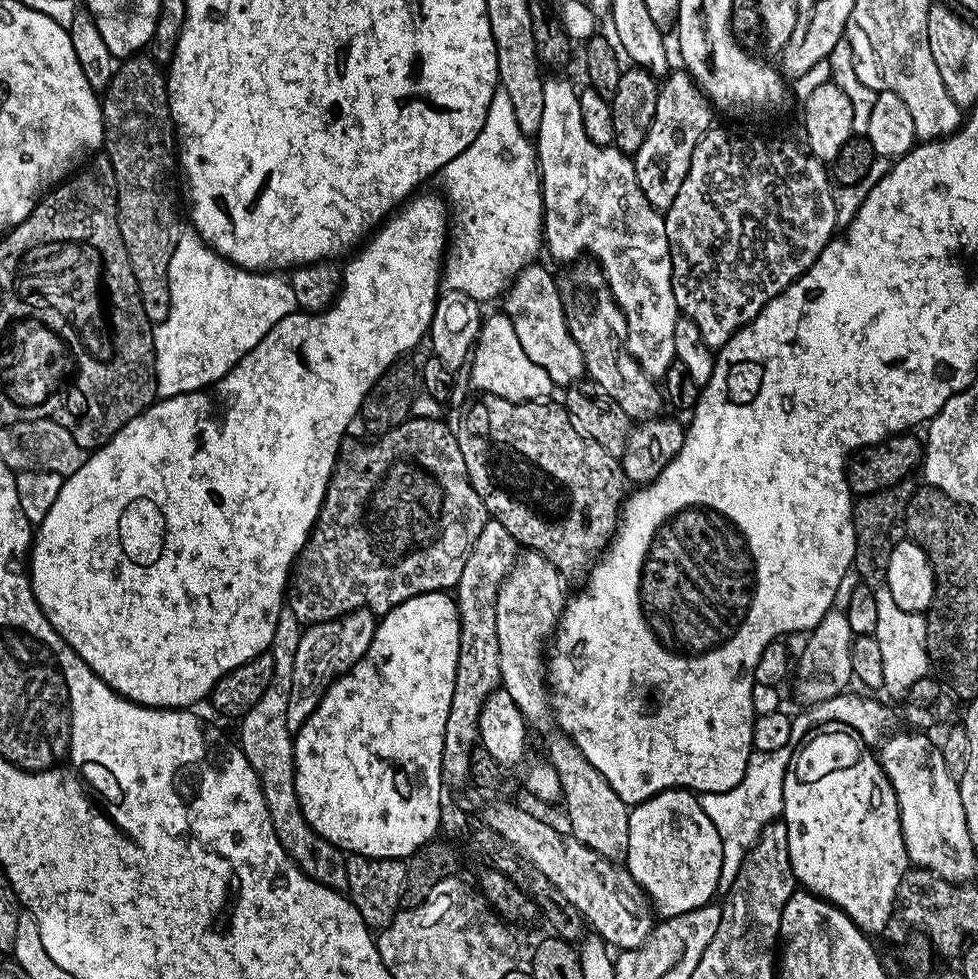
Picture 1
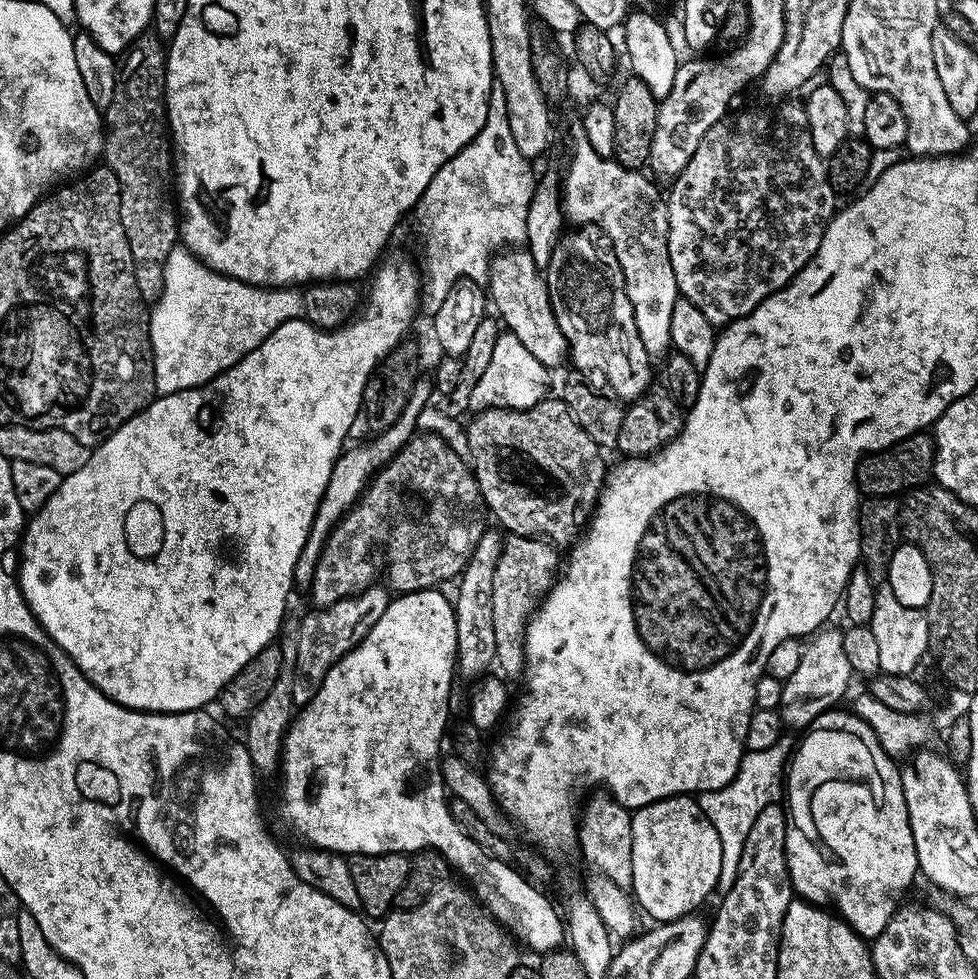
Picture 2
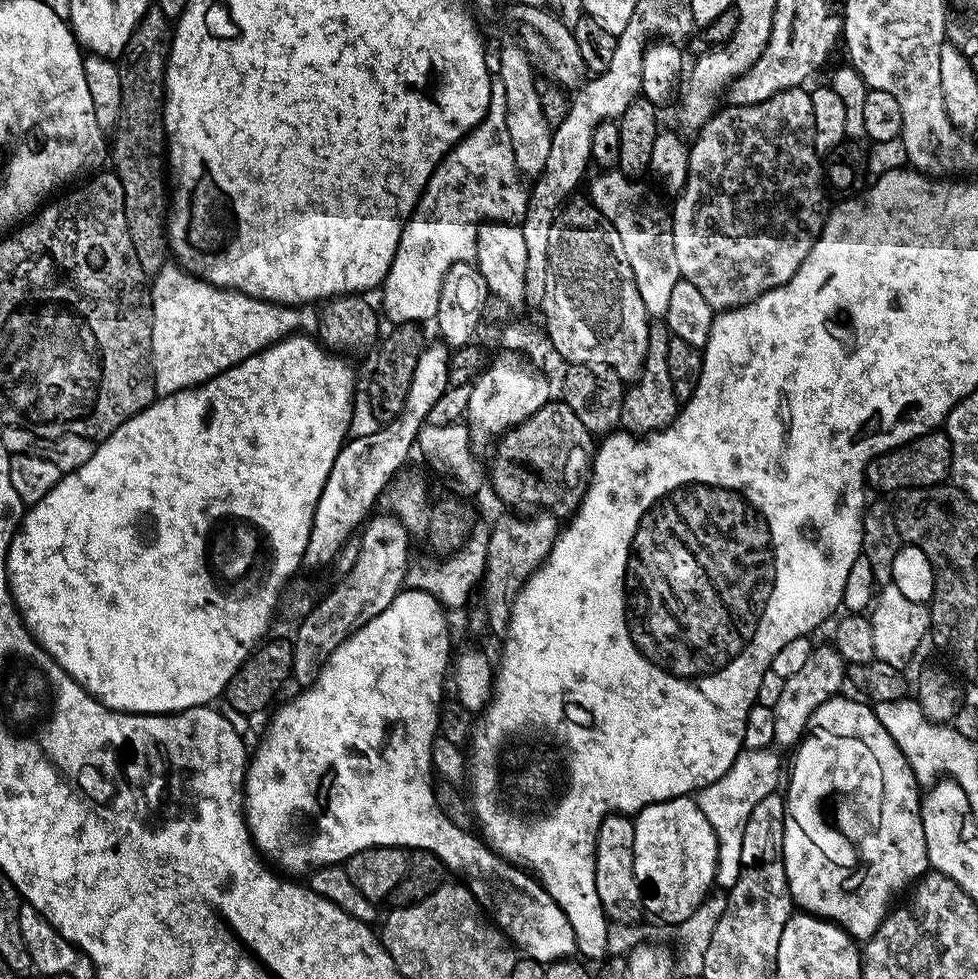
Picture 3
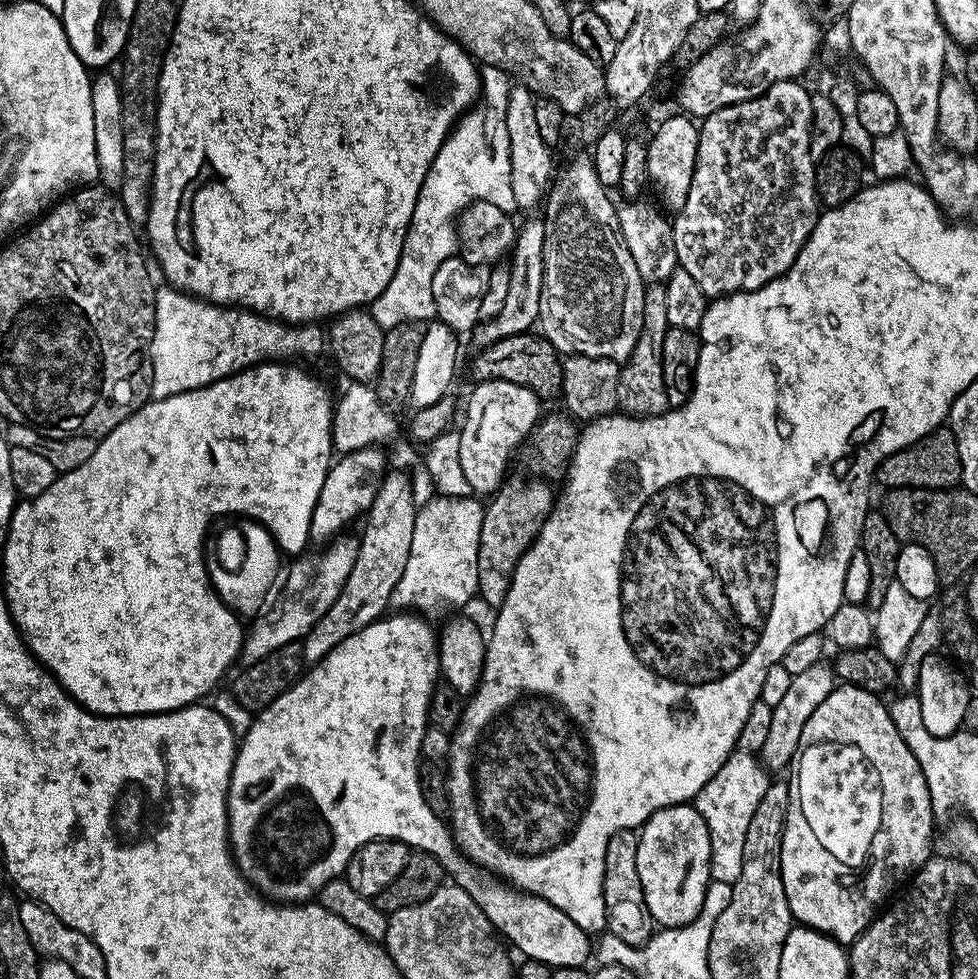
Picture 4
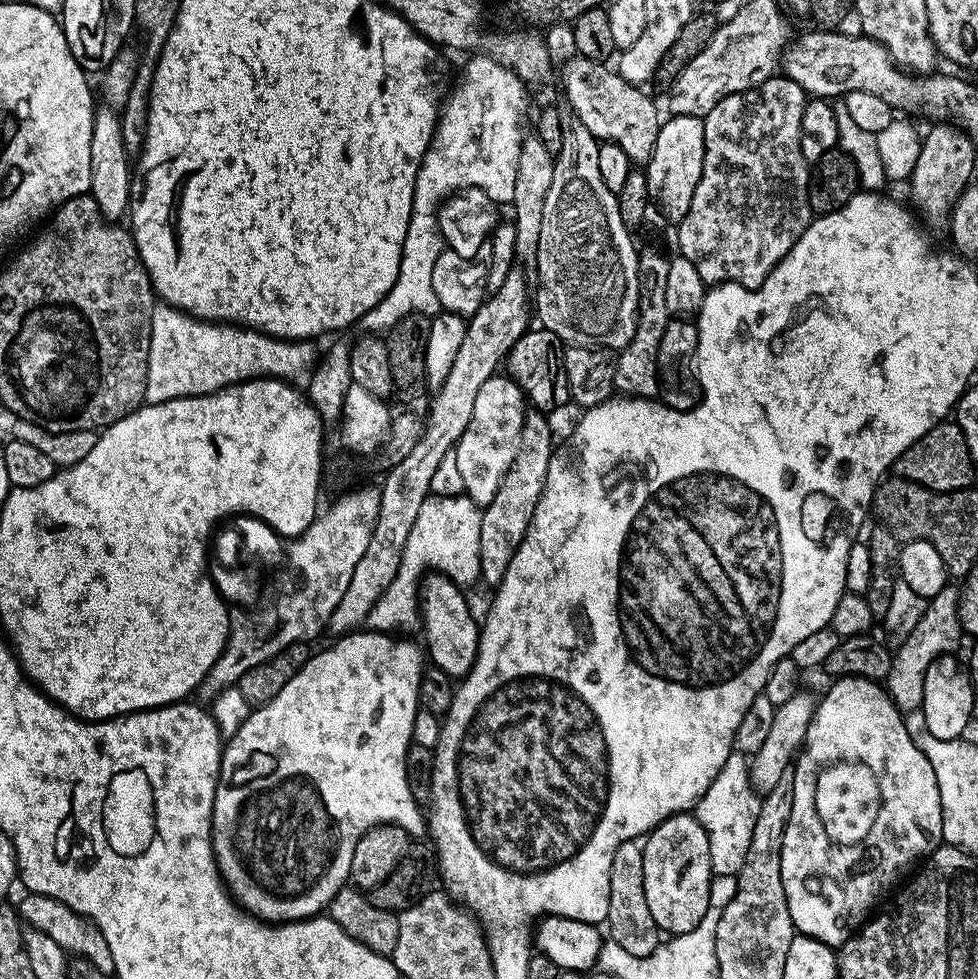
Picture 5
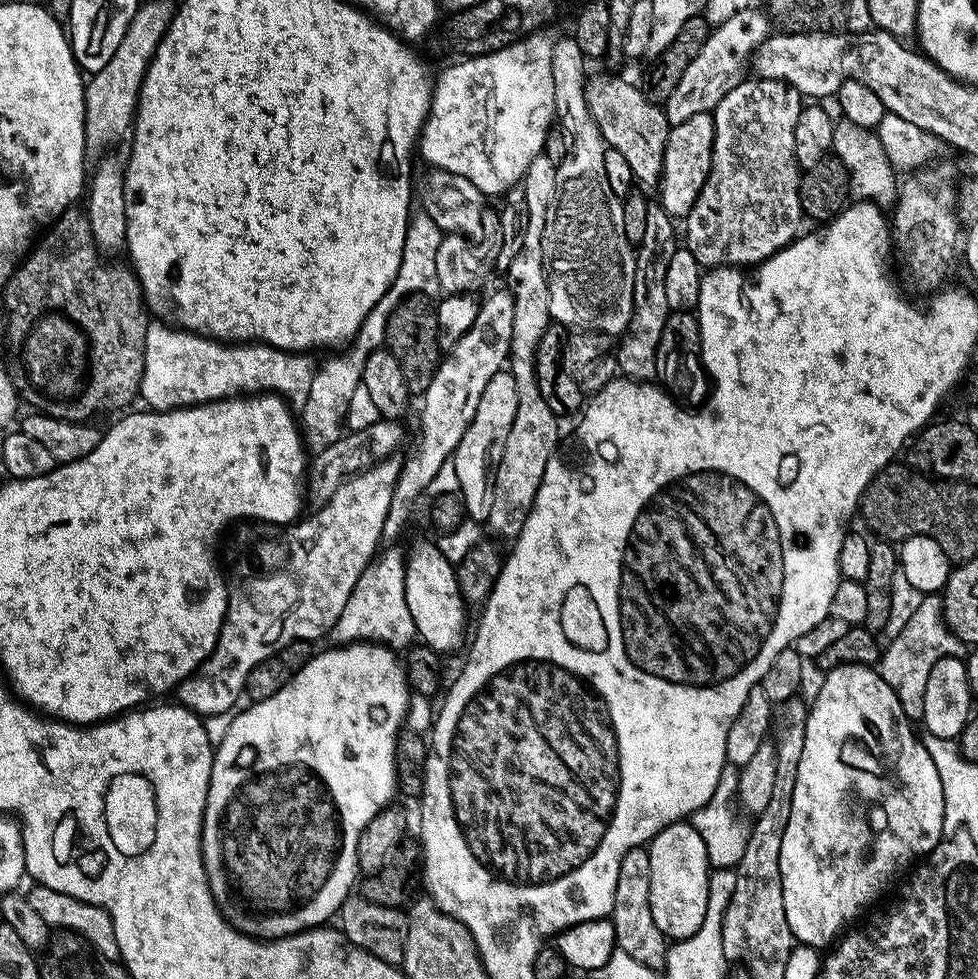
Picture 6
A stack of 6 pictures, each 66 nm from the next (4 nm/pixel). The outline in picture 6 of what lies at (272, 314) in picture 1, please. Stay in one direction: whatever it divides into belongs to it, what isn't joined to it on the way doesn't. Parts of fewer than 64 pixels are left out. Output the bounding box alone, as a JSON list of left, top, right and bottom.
[139,322,317,410]

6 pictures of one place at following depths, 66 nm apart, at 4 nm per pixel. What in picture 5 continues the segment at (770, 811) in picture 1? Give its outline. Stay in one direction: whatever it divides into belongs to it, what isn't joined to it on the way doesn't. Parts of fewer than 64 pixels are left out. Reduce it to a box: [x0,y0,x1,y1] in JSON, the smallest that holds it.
[694,750,761,876]

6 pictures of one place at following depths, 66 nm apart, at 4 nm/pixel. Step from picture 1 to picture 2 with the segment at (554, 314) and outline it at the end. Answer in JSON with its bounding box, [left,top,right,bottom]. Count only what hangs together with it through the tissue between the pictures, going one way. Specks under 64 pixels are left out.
[486,248,568,368]

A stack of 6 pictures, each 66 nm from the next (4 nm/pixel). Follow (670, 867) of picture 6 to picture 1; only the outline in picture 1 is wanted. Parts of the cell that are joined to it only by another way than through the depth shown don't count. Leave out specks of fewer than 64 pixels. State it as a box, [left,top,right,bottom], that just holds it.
[626,788,722,917]

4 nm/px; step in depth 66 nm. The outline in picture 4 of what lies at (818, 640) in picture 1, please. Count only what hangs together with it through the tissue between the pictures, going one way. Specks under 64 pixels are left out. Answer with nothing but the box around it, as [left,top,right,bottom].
[758,662,837,774]

